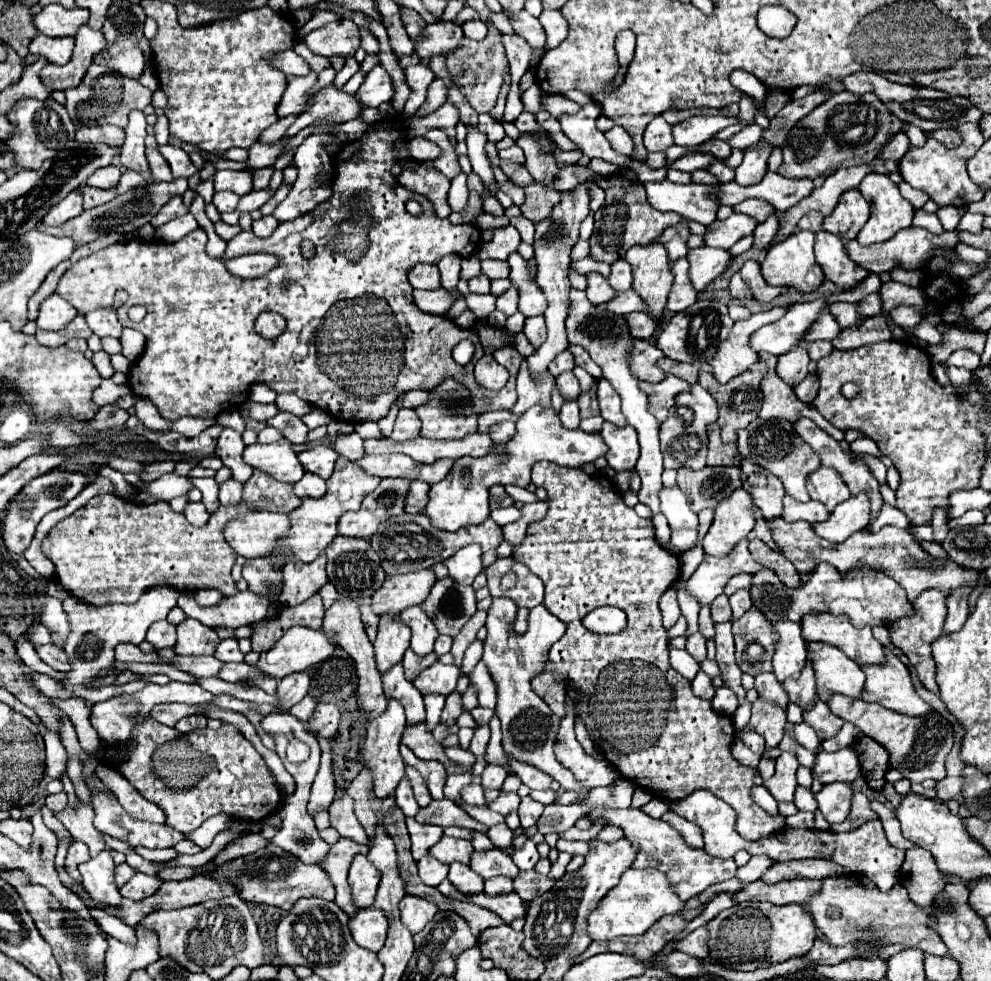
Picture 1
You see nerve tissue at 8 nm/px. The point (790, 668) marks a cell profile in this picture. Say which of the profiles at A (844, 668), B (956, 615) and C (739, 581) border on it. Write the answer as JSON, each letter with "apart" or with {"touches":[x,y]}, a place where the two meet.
{"A":{"touches":[806,650]},"B":"apart","C":"apart"}

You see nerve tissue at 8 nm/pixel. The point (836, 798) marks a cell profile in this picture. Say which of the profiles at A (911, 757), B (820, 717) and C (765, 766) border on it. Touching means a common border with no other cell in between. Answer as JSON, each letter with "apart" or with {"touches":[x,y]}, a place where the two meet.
{"A":"apart","B":"apart","C":"apart"}

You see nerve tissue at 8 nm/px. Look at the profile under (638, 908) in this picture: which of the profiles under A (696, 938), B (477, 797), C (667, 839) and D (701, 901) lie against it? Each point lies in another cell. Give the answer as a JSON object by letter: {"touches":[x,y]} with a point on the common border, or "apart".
{"A":"apart","B":"apart","C":{"touches":[664,877]},"D":{"touches":[645,931]}}

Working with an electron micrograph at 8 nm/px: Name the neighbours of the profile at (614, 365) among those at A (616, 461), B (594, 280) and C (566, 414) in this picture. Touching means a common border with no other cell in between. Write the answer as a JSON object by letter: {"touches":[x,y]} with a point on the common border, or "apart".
{"A":{"touches":[638,442]},"B":{"touches":[588,299]},"C":"apart"}

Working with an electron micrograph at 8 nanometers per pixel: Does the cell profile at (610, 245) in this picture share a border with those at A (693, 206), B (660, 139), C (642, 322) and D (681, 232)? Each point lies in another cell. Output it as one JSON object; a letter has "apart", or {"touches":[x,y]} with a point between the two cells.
{"A":{"touches":[657,208]},"B":"apart","C":"apart","D":{"touches":[666,228]}}

